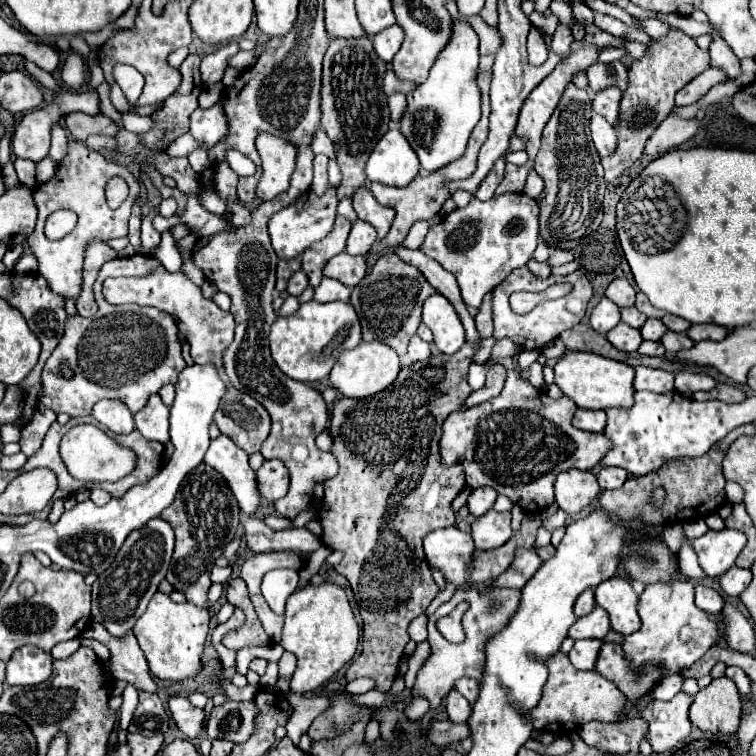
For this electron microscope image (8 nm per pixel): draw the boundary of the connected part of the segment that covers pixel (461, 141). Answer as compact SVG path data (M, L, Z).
M454 21L452 41L438 55L428 79L418 85L406 99L408 109L400 121L400 131L416 151L422 173L434 173L466 151L468 137L480 119L478 75L478 35L466 21Z

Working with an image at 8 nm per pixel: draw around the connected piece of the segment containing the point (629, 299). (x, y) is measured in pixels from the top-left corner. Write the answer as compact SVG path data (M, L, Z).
M614 279L606 289L606 297L612 299L618 307L630 307L630 305L634 305L636 291L628 283L628 279Z

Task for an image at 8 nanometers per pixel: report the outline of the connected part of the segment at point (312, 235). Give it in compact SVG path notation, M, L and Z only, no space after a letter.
M330 187L330 191L324 197L318 197L314 193L302 193L294 205L284 207L280 213L276 213L270 223L268 223L268 231L270 231L270 239L272 239L272 247L276 251L276 255L280 259L296 259L300 257L312 243L324 239L332 225L334 225L334 217L336 217L336 205L338 205L338 197L336 197L336 189Z

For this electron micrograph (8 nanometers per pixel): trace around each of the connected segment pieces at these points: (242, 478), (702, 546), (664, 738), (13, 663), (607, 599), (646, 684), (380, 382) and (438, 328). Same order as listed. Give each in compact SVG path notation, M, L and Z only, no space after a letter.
M218 435L210 441L204 463L214 467L228 481L246 515L252 515L258 509L260 493L256 489L256 473L248 465L248 455L236 447L228 435Z
M722 529L722 531L706 531L702 537L691 542L698 563L708 577L724 575L740 555L746 545L746 535L736 529Z
M682 691L670 701L652 701L648 741L654 753L664 753L690 735L692 727L688 719L690 705L692 697Z
M24 645L14 651L12 659L6 663L6 683L8 685L40 685L52 675L52 655Z
M628 577L606 579L594 591L596 591L596 605L608 611L614 631L630 635L640 629L640 617L636 611L638 595Z
M618 643L602 645L600 657L596 663L596 671L602 677L616 683L616 687L632 701L650 693L662 677L662 669L652 663L644 663L636 669L632 665L632 661L626 659L624 649Z
M362 341L356 349L344 351L340 353L340 357L336 359L336 365L330 373L330 381L332 385L338 389L338 393L342 393L344 397L352 397L352 399L364 399L364 397L372 397L380 391L384 391L386 387L390 387L400 371L400 359L396 355L396 351L380 341Z
M434 293L424 301L422 323L434 333L434 343L442 353L454 355L464 345L464 327L444 295Z

